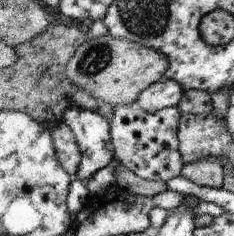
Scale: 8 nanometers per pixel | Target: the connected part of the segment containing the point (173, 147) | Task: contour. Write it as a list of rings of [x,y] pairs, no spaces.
[[[138,102],[132,104],[118,104],[113,107],[112,116],[112,146],[115,146],[116,160],[120,165],[132,170],[134,174],[149,181],[168,181],[180,176],[183,168],[183,155],[179,150],[179,122],[182,120],[182,111],[179,105],[158,110],[158,112],[146,112]]]

